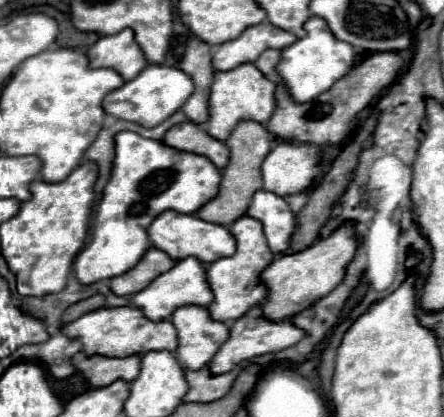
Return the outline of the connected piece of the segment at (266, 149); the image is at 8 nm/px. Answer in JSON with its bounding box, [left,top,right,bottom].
[197,120,271,226]

